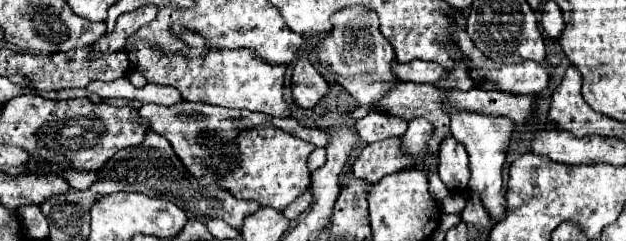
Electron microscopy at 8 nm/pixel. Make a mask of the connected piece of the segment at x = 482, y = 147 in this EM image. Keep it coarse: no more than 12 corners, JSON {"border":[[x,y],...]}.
{"border":[[457,111],[451,135],[467,147],[469,187],[487,213],[505,213],[503,161],[515,123]]}

